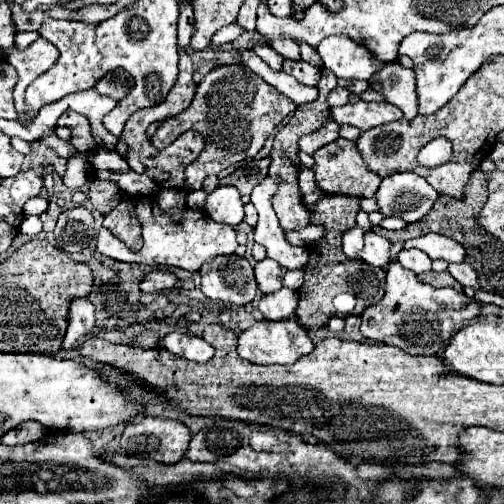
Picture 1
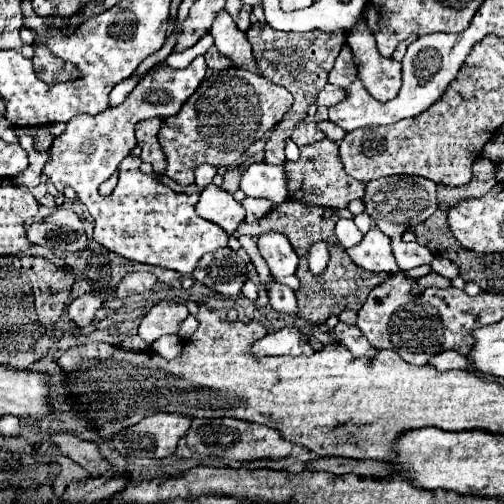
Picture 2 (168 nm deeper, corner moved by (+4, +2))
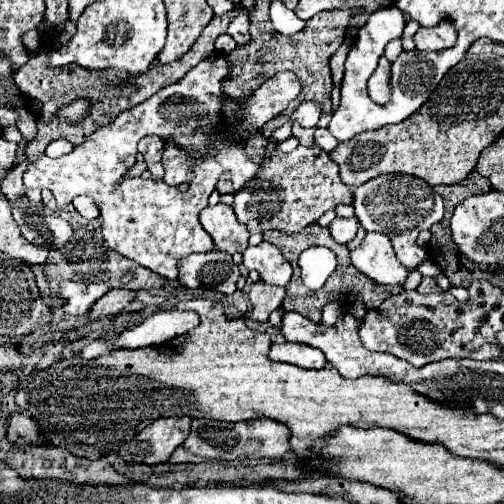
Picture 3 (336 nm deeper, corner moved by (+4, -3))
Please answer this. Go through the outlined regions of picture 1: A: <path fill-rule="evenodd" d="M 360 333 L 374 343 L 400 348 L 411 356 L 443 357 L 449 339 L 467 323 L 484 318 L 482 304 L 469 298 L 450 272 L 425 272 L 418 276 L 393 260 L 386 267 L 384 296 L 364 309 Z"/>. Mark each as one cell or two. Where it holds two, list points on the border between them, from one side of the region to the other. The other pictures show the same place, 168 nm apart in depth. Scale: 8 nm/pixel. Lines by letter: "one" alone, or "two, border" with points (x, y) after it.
A: two, border (420, 276), (419, 278), (422, 281), (429, 283), (433, 287), (448, 286), (463, 291)

